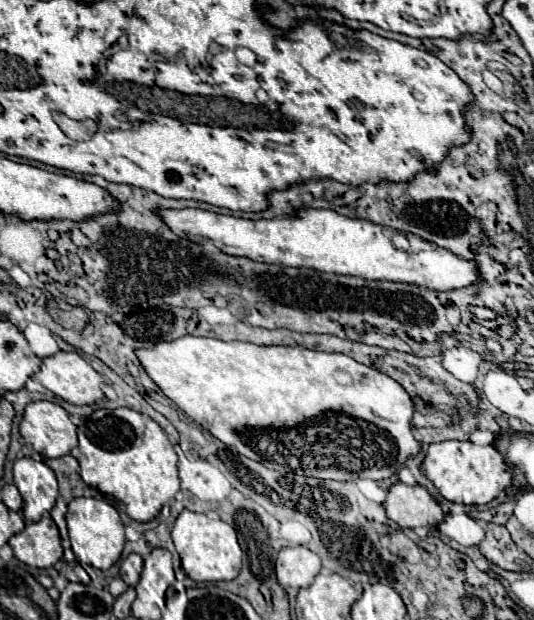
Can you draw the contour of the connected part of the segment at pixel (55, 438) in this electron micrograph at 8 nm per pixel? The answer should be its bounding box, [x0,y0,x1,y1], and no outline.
[20,402,78,458]

